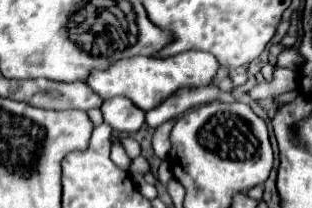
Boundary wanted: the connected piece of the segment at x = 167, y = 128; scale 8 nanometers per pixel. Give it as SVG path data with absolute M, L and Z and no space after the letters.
M175 121L163 123L161 127L155 129L155 135L153 135L153 149L155 149L155 155L161 157L161 159L169 153L169 133L171 133L173 123L175 123Z

